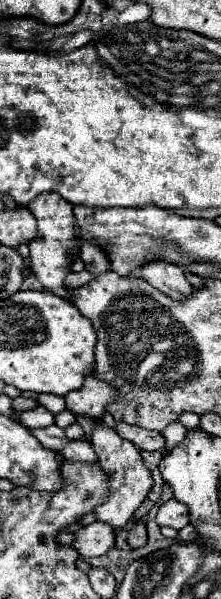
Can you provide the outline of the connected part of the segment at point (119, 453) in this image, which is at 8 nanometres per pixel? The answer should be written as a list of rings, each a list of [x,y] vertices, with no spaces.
[[[95,421],[93,431],[91,431],[91,445],[99,457],[103,471],[109,475],[109,491],[111,491],[107,502],[95,508],[95,515],[99,521],[109,523],[115,531],[119,531],[127,525],[127,521],[133,517],[133,513],[145,501],[149,489],[153,487],[153,479],[151,479],[151,473],[141,459],[139,449],[135,449],[133,443],[119,437],[103,421]]]

